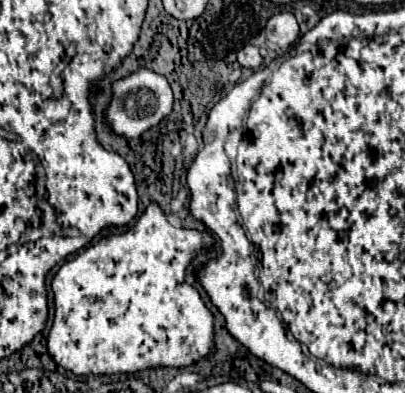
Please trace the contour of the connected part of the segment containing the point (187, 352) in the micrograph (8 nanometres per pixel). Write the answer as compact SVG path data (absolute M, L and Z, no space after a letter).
M148 205L144 209L144 213L140 215L138 223L128 229L126 233L120 233L120 235L110 235L102 241L98 241L96 245L90 245L86 247L82 253L78 253L74 259L66 261L60 271L54 275L52 279L52 291L54 291L54 305L56 305L56 313L54 313L54 323L52 323L52 329L50 329L50 335L48 335L48 353L54 357L54 361L58 365L62 365L64 369L76 373L76 375L88 375L88 373L94 373L94 375L114 375L114 373L134 373L134 371L140 371L140 369L146 369L146 367L186 367L186 365L192 365L196 363L198 359L202 359L204 355L210 353L212 349L212 333L214 333L214 317L212 313L208 311L208 307L204 305L200 293L190 287L186 281L184 281L184 271L186 267L190 265L190 261L194 259L196 253L204 251L206 245L212 245L212 237L208 237L206 233L200 233L200 231L188 231L188 229L182 229L182 227L172 227L168 221L166 221L166 215L162 213L162 209L158 205Z

